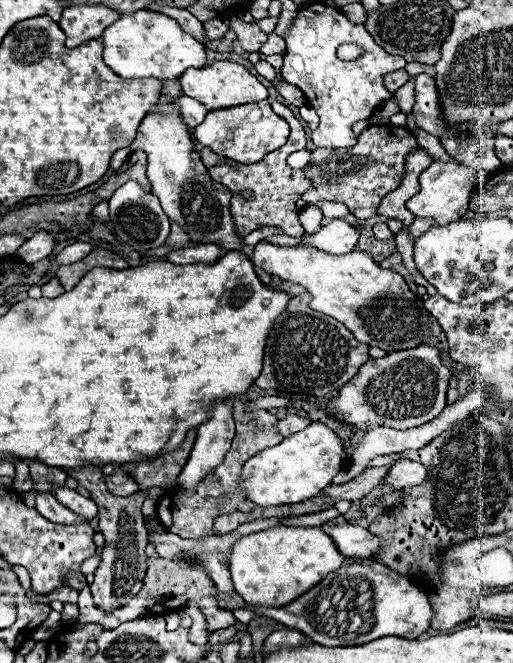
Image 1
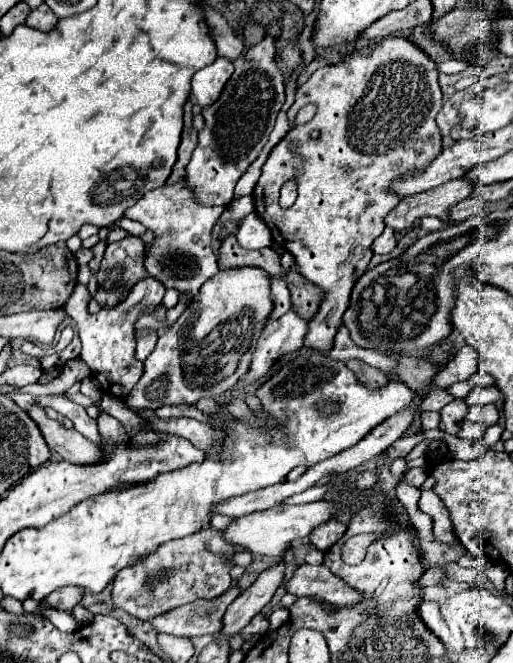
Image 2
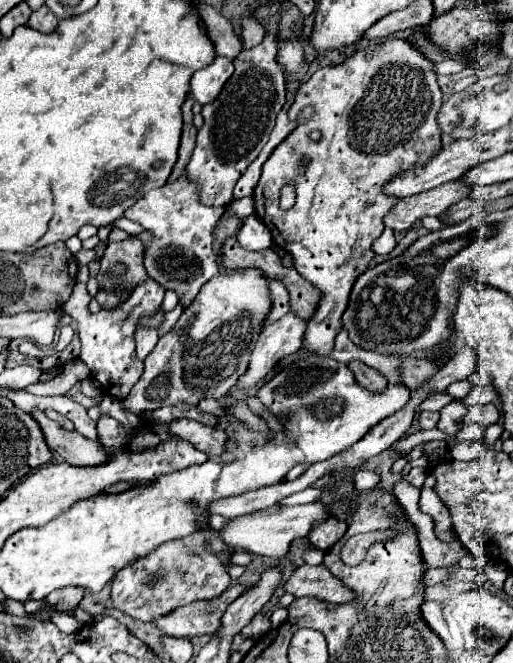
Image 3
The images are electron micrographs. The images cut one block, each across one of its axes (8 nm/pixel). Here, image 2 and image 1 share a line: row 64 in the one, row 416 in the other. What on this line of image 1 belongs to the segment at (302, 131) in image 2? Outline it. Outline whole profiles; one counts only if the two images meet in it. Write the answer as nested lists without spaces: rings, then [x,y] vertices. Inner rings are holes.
[[[424,344],[412,350],[388,354],[378,360],[370,358],[360,366],[358,374],[340,388],[338,396],[330,400],[326,408],[334,418],[364,432],[382,424],[388,428],[416,428],[444,410],[450,378],[452,372],[442,366],[440,350]]]

